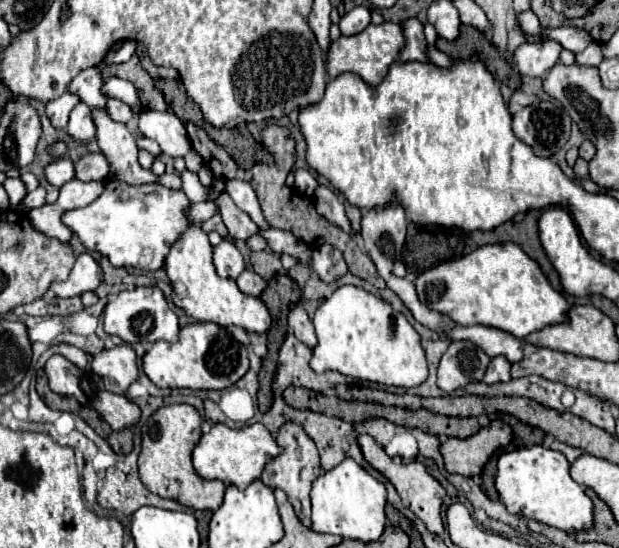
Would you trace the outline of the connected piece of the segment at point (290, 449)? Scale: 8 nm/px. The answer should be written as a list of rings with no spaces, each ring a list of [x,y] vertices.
[[[286,422],[278,436],[276,436],[276,442],[278,446],[284,448],[284,452],[280,456],[276,456],[272,462],[266,464],[264,472],[262,472],[262,482],[268,486],[268,488],[280,488],[286,492],[290,504],[294,506],[294,512],[298,516],[298,520],[310,528],[310,488],[312,488],[312,482],[314,478],[320,476],[322,468],[320,468],[320,456],[318,456],[318,450],[316,450],[316,444],[312,442],[312,438],[304,432],[302,426],[294,424],[294,422]]]

